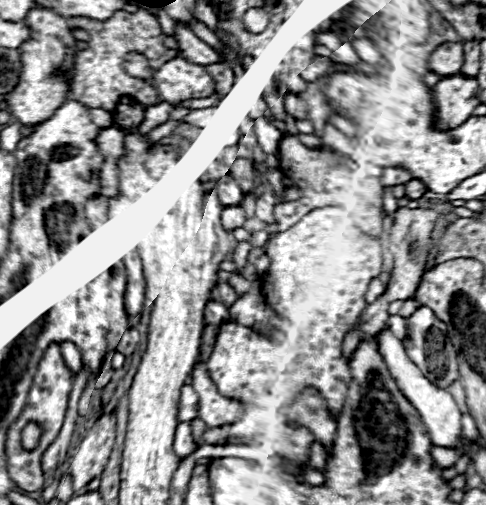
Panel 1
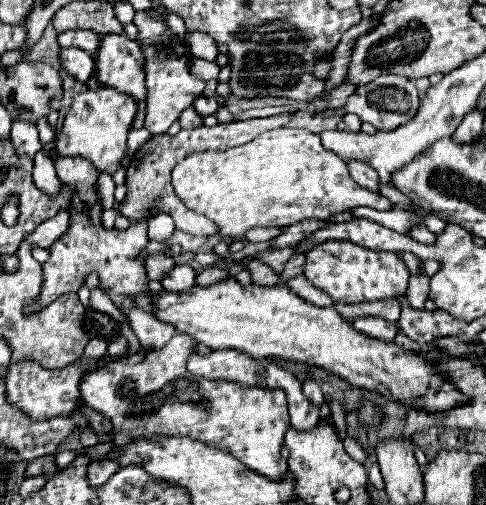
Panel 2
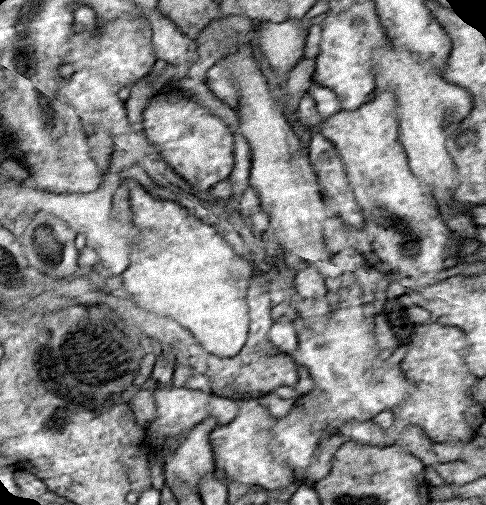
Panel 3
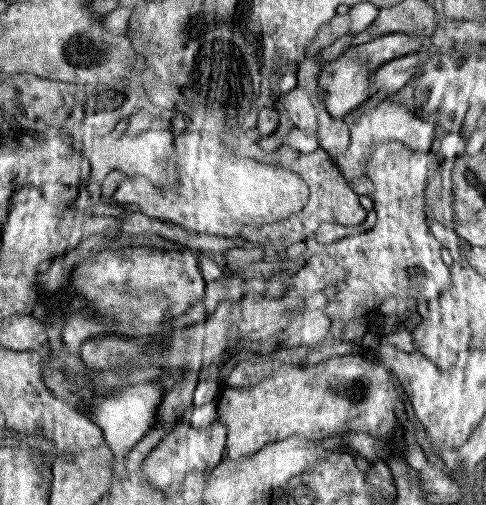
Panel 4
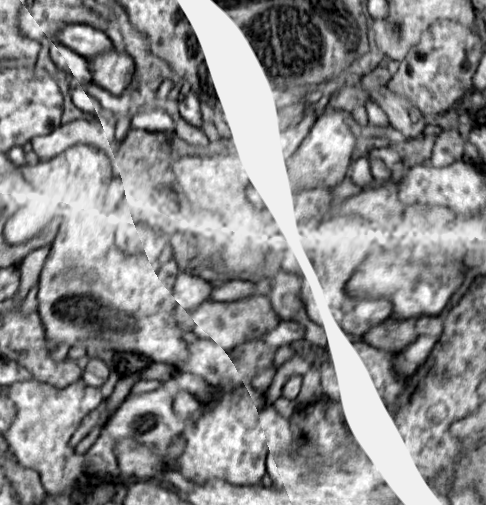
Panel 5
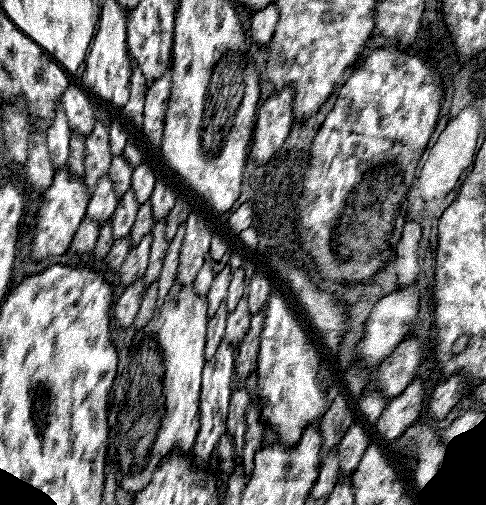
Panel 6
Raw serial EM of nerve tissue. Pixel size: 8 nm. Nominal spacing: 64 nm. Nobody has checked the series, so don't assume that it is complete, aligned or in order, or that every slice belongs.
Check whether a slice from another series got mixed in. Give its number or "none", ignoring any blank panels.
6

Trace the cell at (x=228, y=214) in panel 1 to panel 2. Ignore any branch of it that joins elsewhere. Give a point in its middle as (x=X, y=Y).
(x=209, y=276)

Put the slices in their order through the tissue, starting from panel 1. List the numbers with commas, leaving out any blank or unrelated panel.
1, 2, 3, 4, 5

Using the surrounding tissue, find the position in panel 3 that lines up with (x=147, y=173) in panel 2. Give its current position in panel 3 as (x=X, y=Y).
(x=246, y=378)

